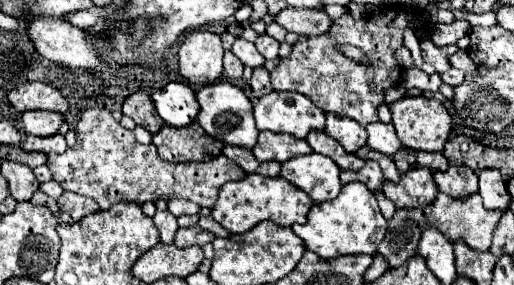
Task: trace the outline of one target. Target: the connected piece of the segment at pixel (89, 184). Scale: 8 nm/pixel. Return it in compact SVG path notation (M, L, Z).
M102 108L82 112L76 136L78 140L74 148L68 148L64 154L48 154L48 168L64 190L94 198L102 210L108 210L118 202L144 204L158 198L182 198L212 208L222 184L246 176L246 172L224 154L208 162L164 162L154 144L140 144L134 132L122 128L112 114Z

